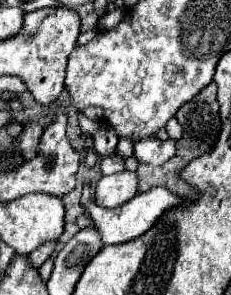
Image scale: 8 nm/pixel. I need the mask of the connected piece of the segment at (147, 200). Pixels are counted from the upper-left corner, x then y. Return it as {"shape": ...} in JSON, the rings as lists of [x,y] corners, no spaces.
{"shape":[[[152,188],[148,192],[142,192],[142,194],[136,194],[130,202],[122,204],[122,206],[116,206],[116,208],[104,208],[104,206],[98,206],[94,202],[84,202],[84,206],[88,208],[90,216],[92,216],[92,222],[94,222],[94,230],[98,232],[100,240],[102,240],[102,246],[108,246],[108,244],[122,244],[122,242],[128,242],[132,238],[138,238],[140,234],[144,234],[158,218],[164,210],[176,206],[176,204],[182,204],[182,198],[178,198],[176,194],[168,192],[166,188]]]}

